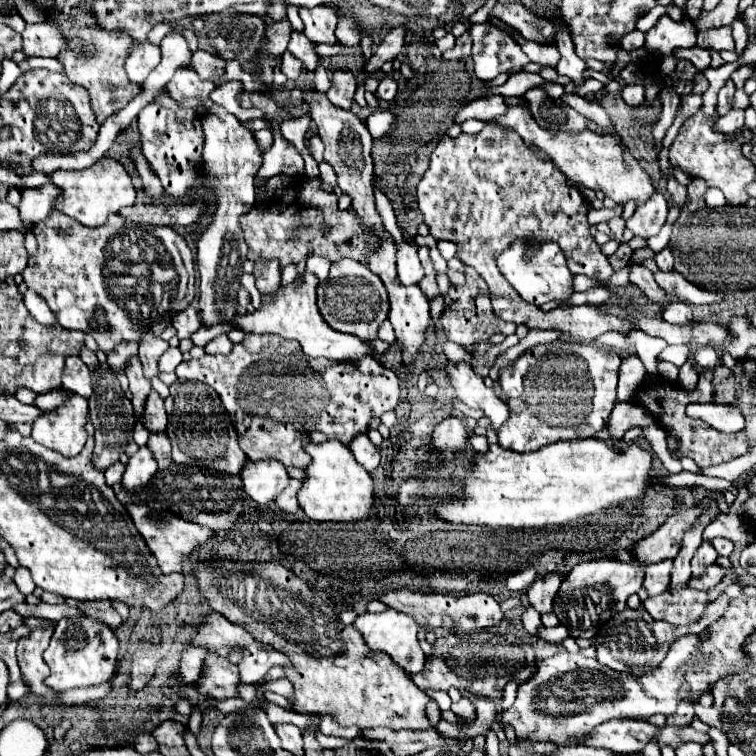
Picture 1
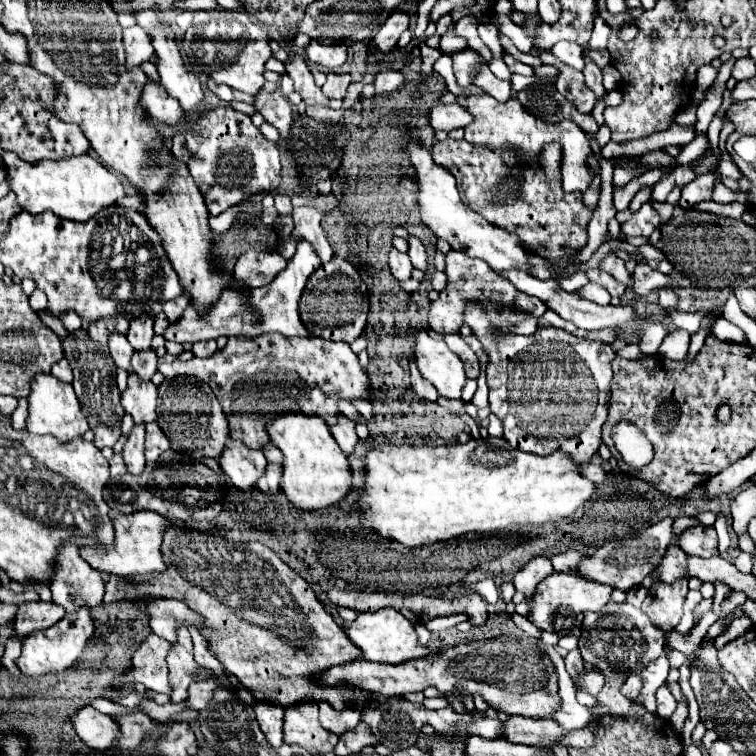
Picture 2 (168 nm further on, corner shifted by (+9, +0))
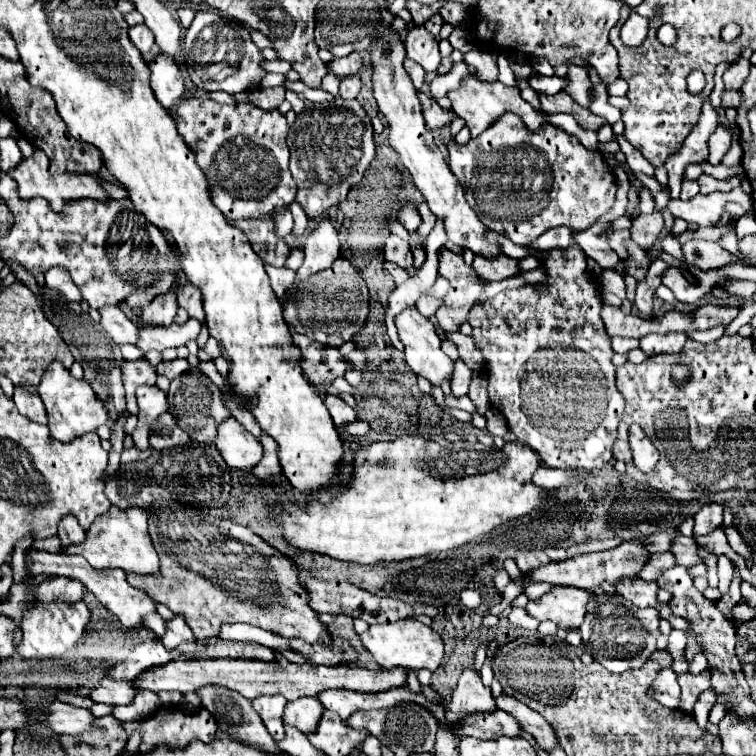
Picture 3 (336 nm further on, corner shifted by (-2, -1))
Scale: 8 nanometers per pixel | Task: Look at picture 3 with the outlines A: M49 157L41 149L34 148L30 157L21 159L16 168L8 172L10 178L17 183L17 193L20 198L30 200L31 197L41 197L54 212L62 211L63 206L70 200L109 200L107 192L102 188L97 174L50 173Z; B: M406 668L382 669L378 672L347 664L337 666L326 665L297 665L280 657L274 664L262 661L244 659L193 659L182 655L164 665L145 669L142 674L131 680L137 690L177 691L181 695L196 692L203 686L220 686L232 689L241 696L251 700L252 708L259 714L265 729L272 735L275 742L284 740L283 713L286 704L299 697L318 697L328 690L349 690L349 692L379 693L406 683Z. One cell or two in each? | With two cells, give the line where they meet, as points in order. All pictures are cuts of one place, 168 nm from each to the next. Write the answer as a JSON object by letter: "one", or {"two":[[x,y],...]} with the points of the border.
{"A":"one","B":{"two":[[251,700],[256,696],[278,693],[289,701]]}}

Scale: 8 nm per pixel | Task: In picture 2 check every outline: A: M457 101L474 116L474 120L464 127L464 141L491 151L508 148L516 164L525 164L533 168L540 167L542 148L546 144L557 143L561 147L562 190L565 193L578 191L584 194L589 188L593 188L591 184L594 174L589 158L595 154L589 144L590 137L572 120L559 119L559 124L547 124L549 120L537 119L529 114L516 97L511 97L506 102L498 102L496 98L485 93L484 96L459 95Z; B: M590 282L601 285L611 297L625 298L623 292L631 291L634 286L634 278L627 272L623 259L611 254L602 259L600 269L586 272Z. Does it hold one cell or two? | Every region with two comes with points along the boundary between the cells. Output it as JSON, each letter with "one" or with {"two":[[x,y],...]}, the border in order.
{"A":"one","B":{"two":[[600,269],[610,273],[628,290]]}}

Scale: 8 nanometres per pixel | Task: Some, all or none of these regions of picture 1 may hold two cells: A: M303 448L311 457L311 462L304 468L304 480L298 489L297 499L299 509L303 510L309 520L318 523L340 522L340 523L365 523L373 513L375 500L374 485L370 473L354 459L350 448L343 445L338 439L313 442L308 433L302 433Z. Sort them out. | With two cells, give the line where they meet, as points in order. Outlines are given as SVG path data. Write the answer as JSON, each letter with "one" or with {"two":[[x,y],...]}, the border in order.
{"A":"one"}

